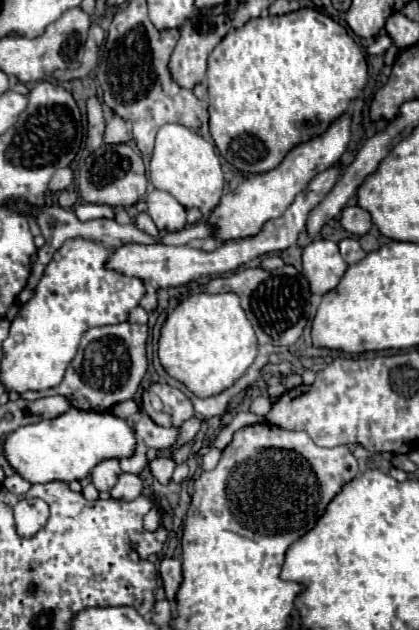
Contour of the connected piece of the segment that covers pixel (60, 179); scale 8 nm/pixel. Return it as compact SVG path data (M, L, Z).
M56 169L56 173L54 173L54 177L52 177L52 181L50 181L50 191L62 191L62 189L66 189L70 183L74 181L74 171L72 169Z

